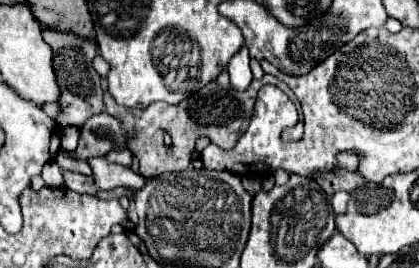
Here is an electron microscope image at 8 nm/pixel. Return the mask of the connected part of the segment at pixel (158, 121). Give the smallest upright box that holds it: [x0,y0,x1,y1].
[104,72,262,176]

